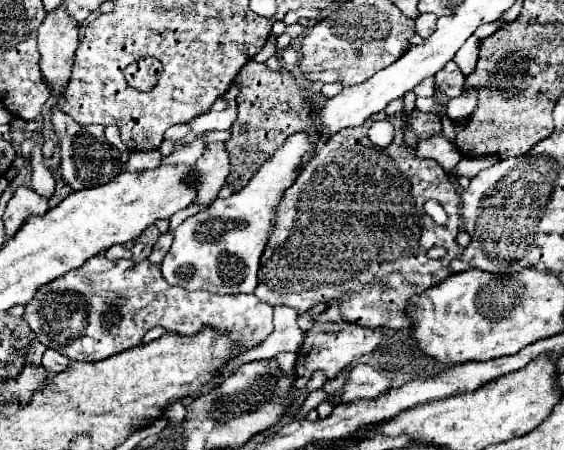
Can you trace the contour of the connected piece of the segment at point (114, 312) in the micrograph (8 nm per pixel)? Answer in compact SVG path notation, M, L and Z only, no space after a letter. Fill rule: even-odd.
M103 253L89 259L85 267L69 271L69 275L61 275L61 279L55 279L53 283L45 283L45 287L41 287L41 291L37 291L37 295L25 305L23 319L31 325L33 333L45 347L55 349L75 361L103 361L115 353L137 347L143 335L155 325L177 335L195 335L203 327L211 327L213 331L229 335L231 343L239 351L261 345L273 333L273 307L259 301L255 295L213 295L209 291L185 291L169 285L161 275L161 267L153 265L149 259L141 263L131 259L113 261ZM73 313L77 313L77 327L71 323Z

